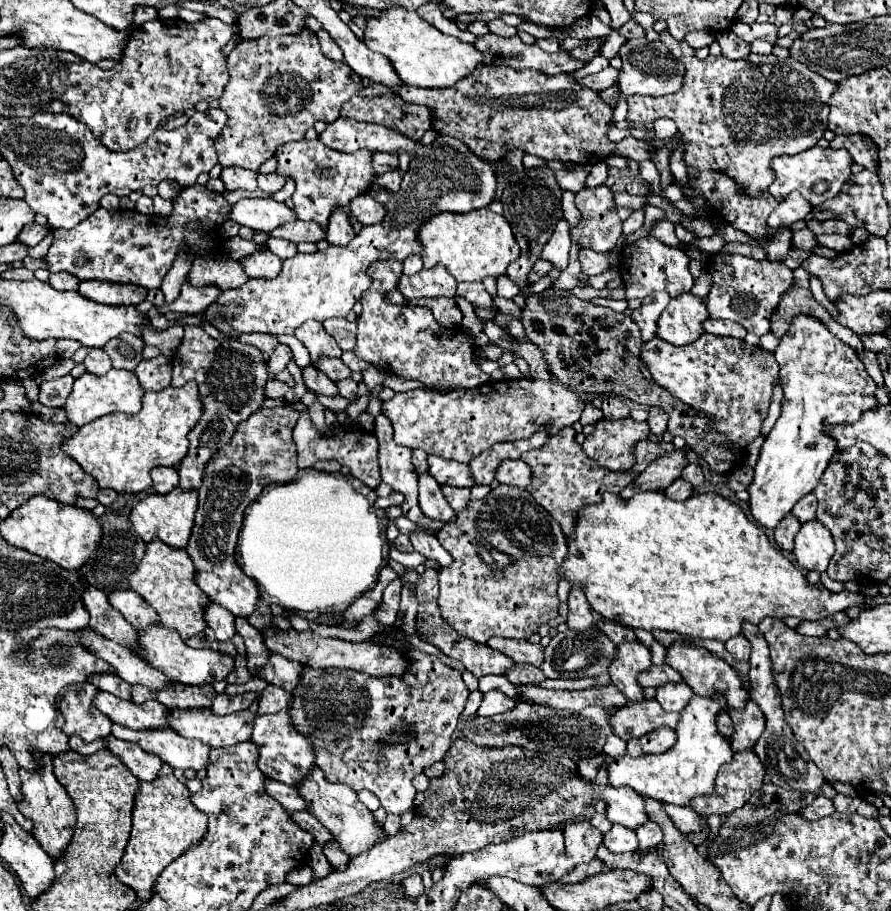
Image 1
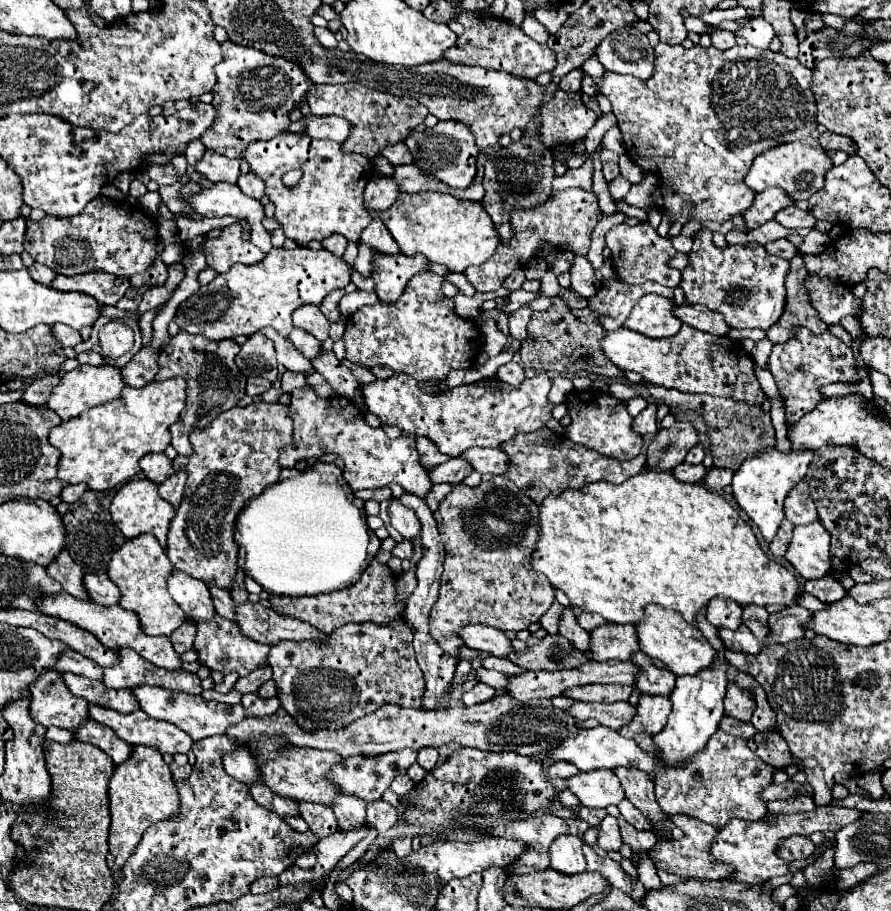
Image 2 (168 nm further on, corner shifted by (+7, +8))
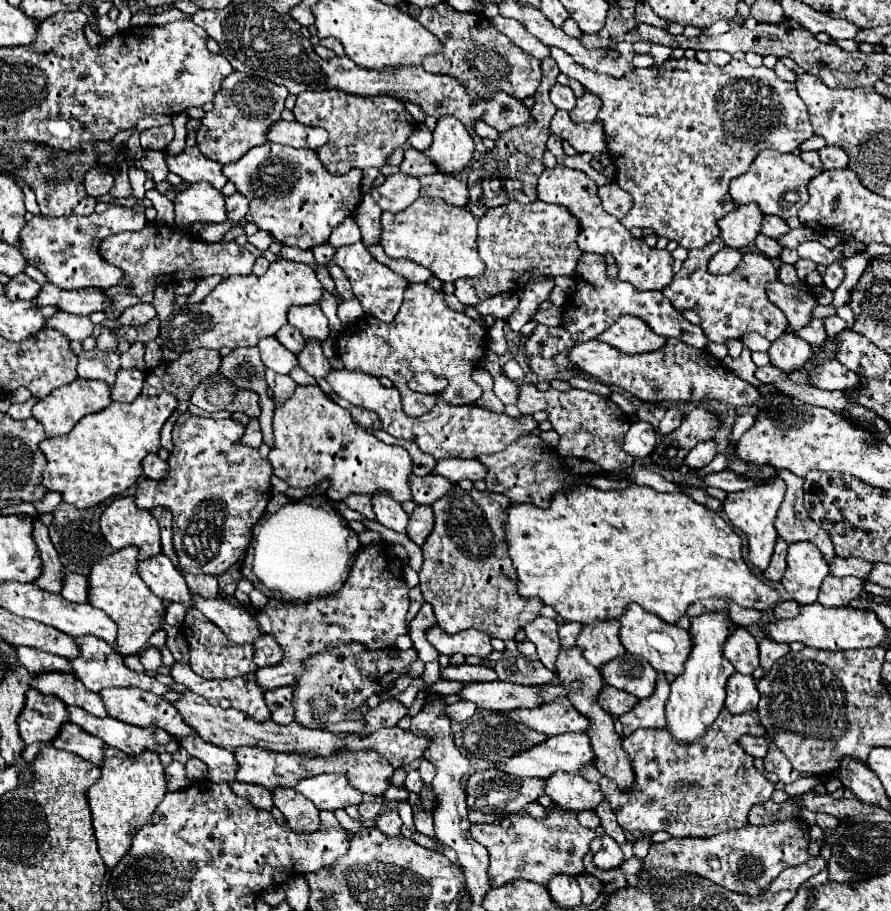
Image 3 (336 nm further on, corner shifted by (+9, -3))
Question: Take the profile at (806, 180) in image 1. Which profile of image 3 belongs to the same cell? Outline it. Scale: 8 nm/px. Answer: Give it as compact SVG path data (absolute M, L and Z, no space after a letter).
M768 149L760 151L752 167L730 183L730 195L738 205L758 203L766 215L780 215L782 219L790 219L798 215L798 209L802 205L808 203L808 183L818 173L820 169L804 163L802 157L794 153L778 153Z

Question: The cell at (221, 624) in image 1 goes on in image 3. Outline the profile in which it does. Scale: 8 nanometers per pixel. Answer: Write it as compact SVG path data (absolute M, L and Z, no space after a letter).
M166 555L140 561L140 577L160 599L168 599L170 603L182 603L186 609L194 607L192 593L184 581L184 575Z

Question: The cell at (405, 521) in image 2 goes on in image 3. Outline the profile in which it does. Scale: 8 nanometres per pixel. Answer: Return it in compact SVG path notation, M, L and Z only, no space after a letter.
M372 495L372 509L376 513L376 519L384 527L388 527L396 533L406 533L408 515L400 507L400 503L396 503L394 499L388 499L388 495Z

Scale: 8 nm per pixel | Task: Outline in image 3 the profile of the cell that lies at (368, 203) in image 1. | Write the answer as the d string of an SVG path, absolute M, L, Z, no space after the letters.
M394 173L388 175L380 187L372 187L368 193L382 211L400 213L418 197L418 191L420 191L420 181L416 177Z

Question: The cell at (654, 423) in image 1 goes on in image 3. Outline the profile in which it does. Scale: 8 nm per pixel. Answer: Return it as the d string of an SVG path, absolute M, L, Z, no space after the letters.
M634 421L624 437L624 451L632 457L646 457L656 445L656 431L646 421Z

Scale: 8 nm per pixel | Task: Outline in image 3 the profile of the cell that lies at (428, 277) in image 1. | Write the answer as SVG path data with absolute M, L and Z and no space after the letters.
M360 241L354 245L348 245L348 247L336 249L336 255L332 257L332 261L338 263L342 267L342 271L346 273L346 277L350 279L352 291L354 291L356 299L360 299L366 315L372 315L386 323L390 323L396 317L400 303L402 303L402 293L408 287L406 277L402 277L400 273L394 273L388 265L376 261L374 255Z

